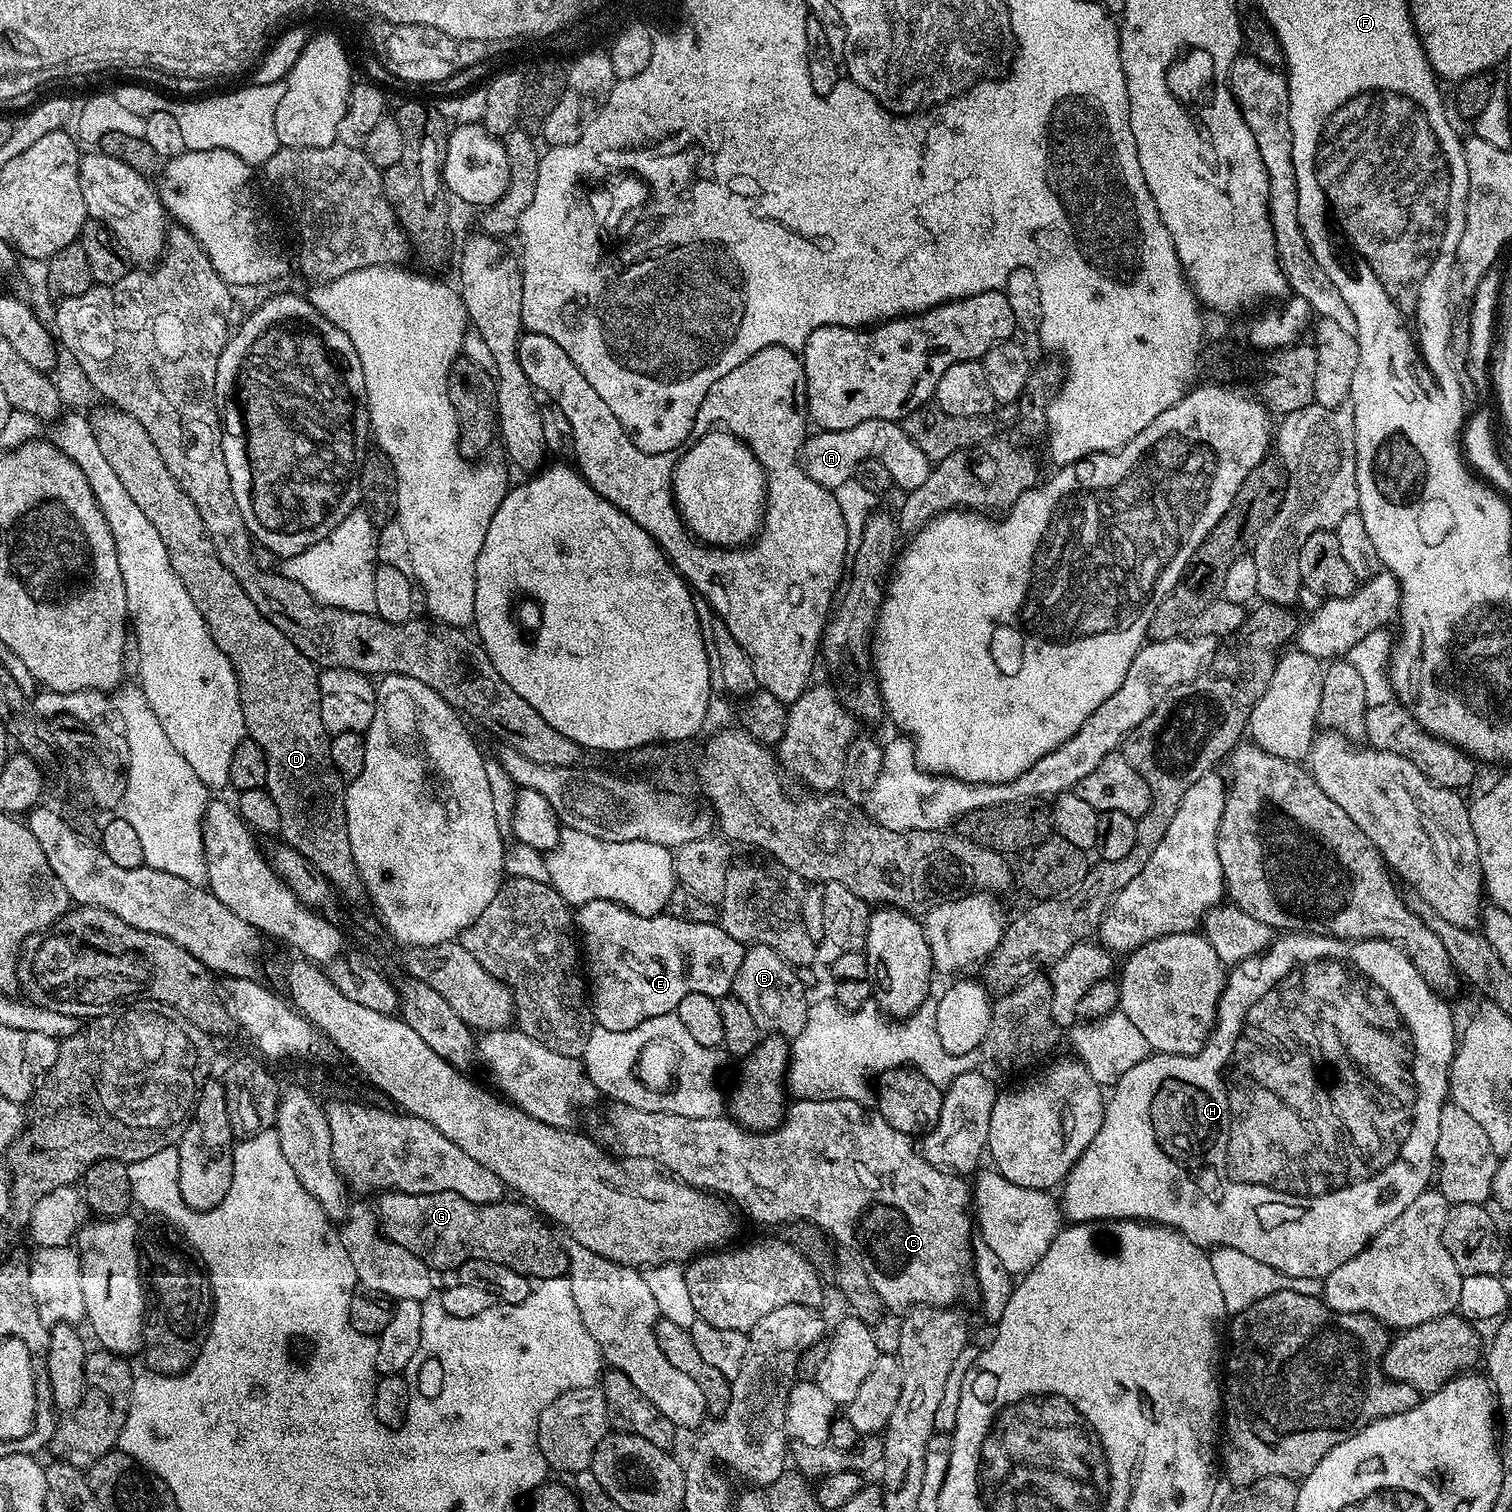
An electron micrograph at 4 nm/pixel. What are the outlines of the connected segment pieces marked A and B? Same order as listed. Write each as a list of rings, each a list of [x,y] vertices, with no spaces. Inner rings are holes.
[[[867,420],[858,422],[858,426],[850,426],[837,432],[820,430],[809,435],[804,441],[802,463],[806,474],[823,488],[834,490],[841,486],[842,482],[855,477],[856,467],[863,460],[882,462],[882,466],[890,470],[893,485],[897,489],[904,488],[905,493],[922,486],[922,482],[926,482],[926,478],[933,470],[933,465],[926,458],[926,454],[922,454],[922,450],[918,450],[918,446],[910,442],[903,427],[895,420]]]
[[[751,945],[742,958],[742,966],[732,983],[732,992],[741,1000],[751,1017],[758,1022],[761,1033],[794,1038],[802,1034],[810,1007],[804,984],[796,977],[797,969],[783,960],[770,946]]]

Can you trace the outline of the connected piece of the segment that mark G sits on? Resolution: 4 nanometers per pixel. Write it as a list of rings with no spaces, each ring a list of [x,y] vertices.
[[[380,1192],[378,1198],[380,1201],[374,1205],[376,1219],[380,1221],[380,1229],[384,1235],[388,1236],[394,1242],[398,1242],[398,1246],[410,1250],[410,1254],[414,1254],[418,1258],[422,1258],[422,1262],[426,1262],[429,1269],[436,1268],[452,1268],[458,1270],[466,1262],[471,1260],[485,1260],[486,1262],[498,1262],[502,1266],[510,1266],[510,1270],[518,1270],[518,1274],[531,1278],[533,1281],[539,1282],[546,1278],[558,1278],[565,1275],[568,1271],[568,1254],[565,1245],[556,1241],[557,1233],[527,1203],[516,1202],[520,1204],[508,1204],[509,1202],[501,1202],[499,1204],[472,1204],[466,1198],[462,1198],[456,1192],[435,1192],[434,1194],[406,1194],[405,1192]]]

